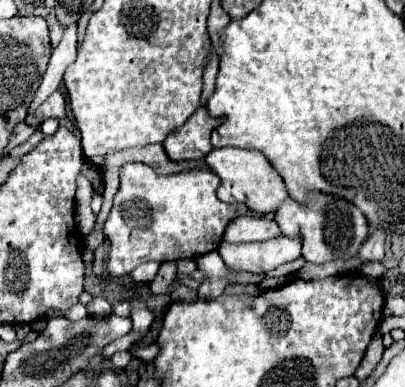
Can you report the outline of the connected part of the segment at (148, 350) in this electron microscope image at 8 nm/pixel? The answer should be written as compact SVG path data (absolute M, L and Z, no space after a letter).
M153 343L153 345L147 345L147 347L131 347L129 349L131 351L131 355L133 357L139 357L141 361L151 361L151 359L155 359L155 355L159 353L159 347L157 347L157 343Z

